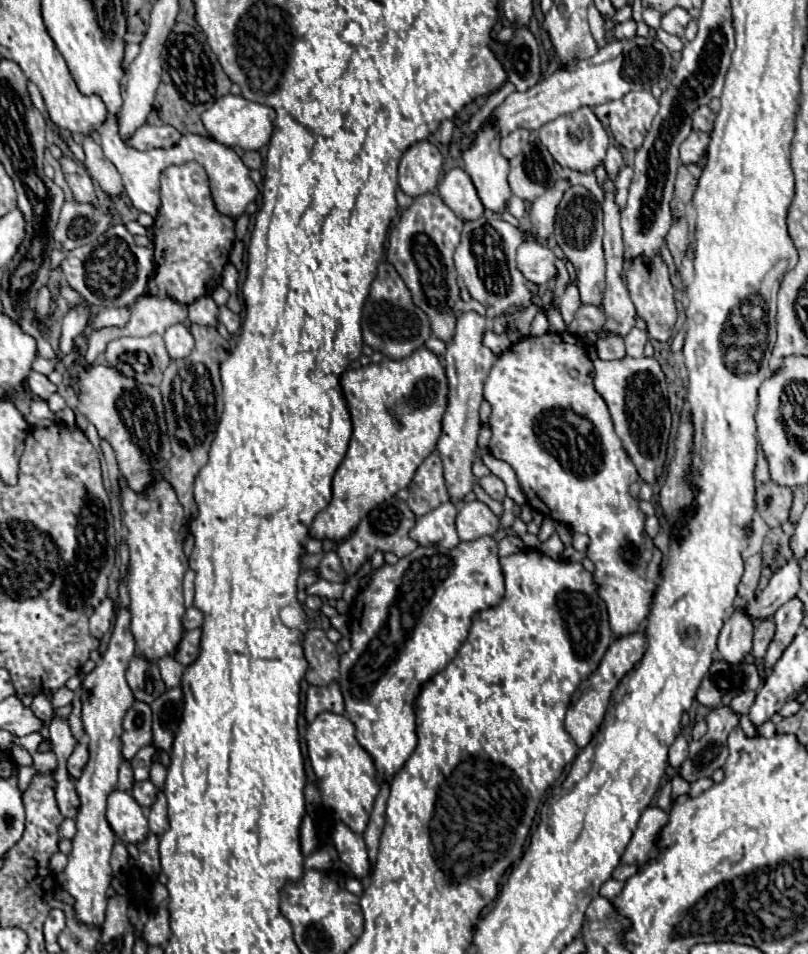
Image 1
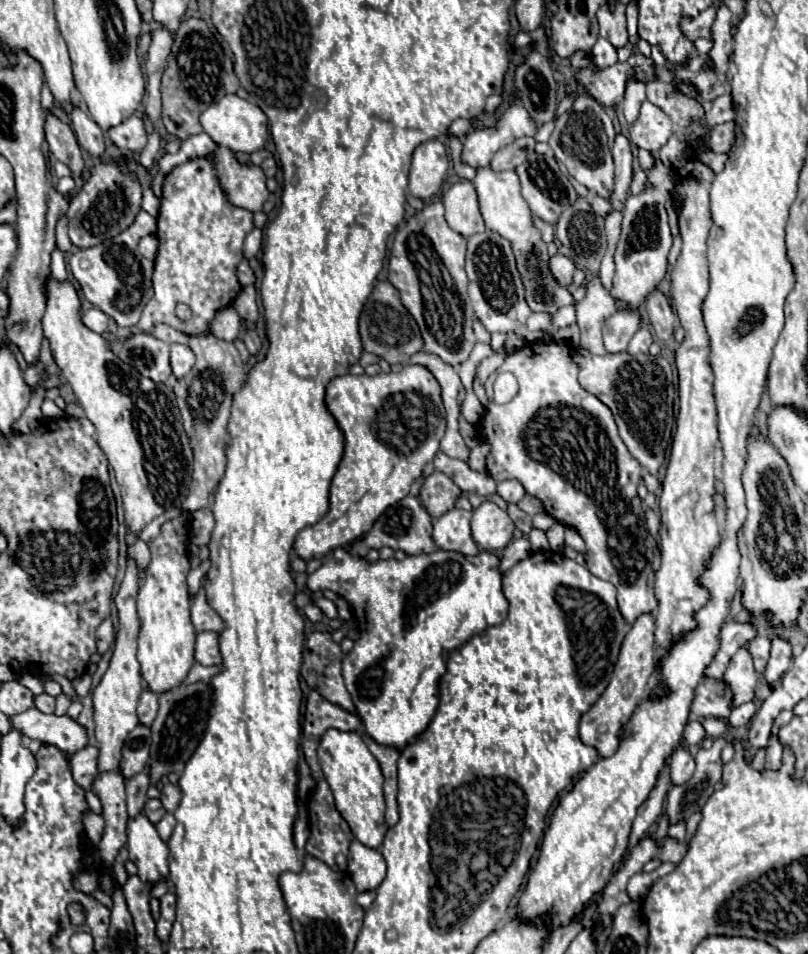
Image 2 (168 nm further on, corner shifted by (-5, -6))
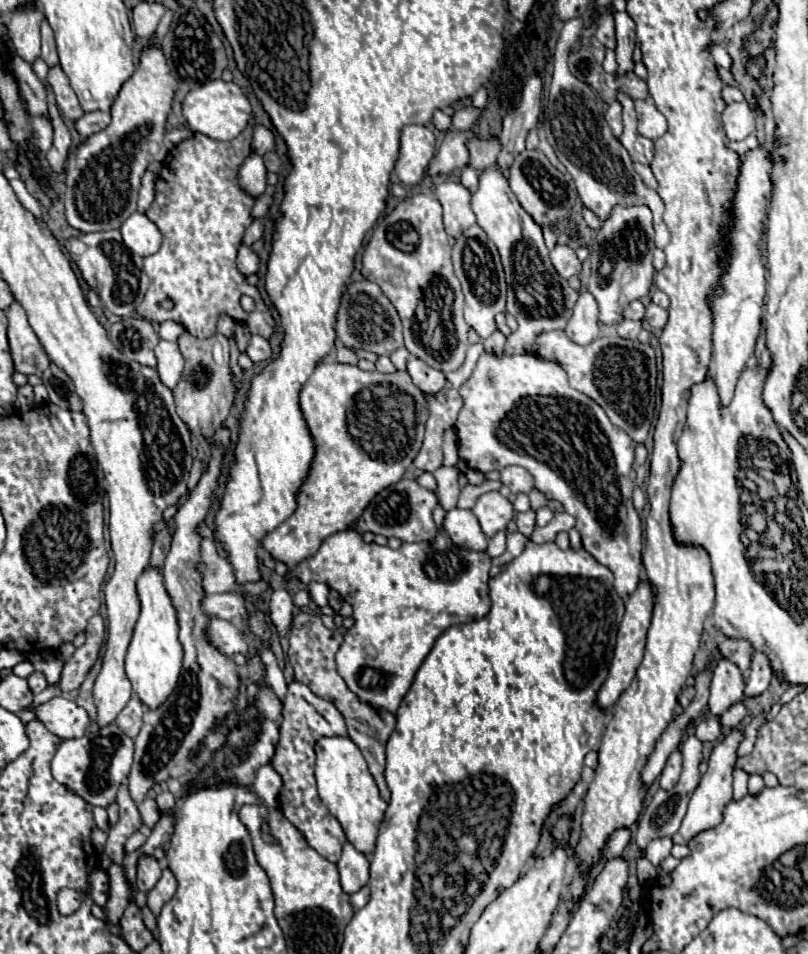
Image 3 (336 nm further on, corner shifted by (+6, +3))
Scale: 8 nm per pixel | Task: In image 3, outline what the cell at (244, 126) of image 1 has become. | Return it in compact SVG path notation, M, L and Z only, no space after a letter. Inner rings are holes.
M215 79L195 91L189 91L189 95L183 101L183 117L187 119L191 131L199 131L211 139L229 141L235 139L249 125L253 111L249 99L235 83L225 83L223 79Z

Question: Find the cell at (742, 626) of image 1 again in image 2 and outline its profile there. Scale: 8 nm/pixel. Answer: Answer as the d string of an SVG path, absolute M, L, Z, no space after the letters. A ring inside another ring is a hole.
M740 648L734 654L734 658L724 674L724 684L732 694L732 708L752 702L756 682L758 682L758 674L752 666L752 656L748 654L746 648Z

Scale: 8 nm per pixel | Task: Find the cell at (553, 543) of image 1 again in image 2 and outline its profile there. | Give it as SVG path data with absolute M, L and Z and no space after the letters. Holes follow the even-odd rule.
M556 522L556 524L546 532L546 536L548 536L550 546L552 546L554 552L562 552L562 546L564 546L564 528L566 528L564 524Z

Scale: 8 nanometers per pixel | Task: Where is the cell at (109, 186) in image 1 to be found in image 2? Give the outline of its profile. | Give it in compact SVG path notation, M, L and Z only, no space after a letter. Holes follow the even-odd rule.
M74 106L70 112L70 120L72 120L72 130L78 138L78 144L86 148L94 158L98 158L106 150L104 132L100 130L100 126L88 116L84 106Z

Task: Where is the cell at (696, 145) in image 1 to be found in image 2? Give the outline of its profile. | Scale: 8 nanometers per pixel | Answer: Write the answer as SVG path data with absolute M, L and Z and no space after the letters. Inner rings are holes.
M724 122L712 128L710 138L708 138L708 148L712 152L728 152L732 148L736 140L736 124L732 122Z

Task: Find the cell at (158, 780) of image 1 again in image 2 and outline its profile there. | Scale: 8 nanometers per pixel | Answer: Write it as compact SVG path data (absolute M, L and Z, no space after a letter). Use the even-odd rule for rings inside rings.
M166 784L164 790L162 790L162 796L160 796L160 802L164 804L164 808L168 812L174 812L176 806L180 804L180 790L176 786L172 786L172 784Z

